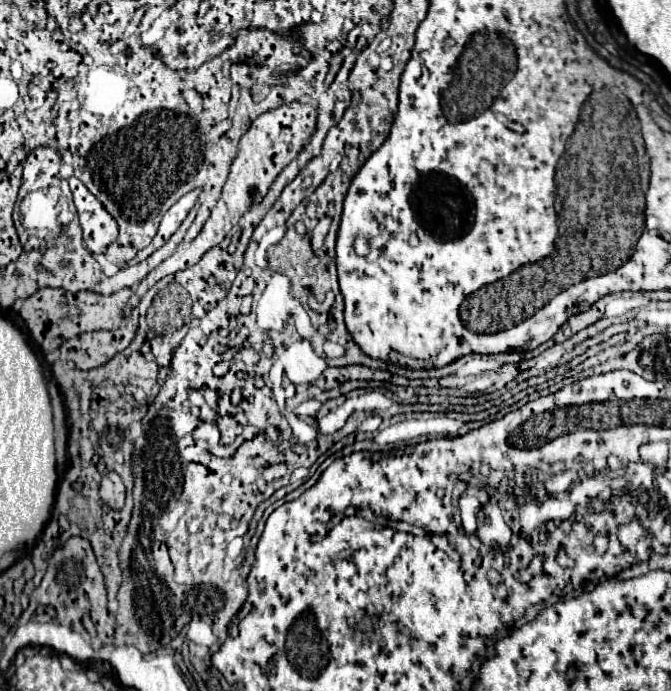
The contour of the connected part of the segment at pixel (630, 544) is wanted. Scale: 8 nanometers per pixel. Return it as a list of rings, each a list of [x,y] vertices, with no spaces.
[[[633,520],[627,525],[622,525],[617,528],[616,535],[620,543],[625,546],[631,554],[633,554],[634,547],[637,542],[646,537],[648,533],[642,527],[639,521]]]

